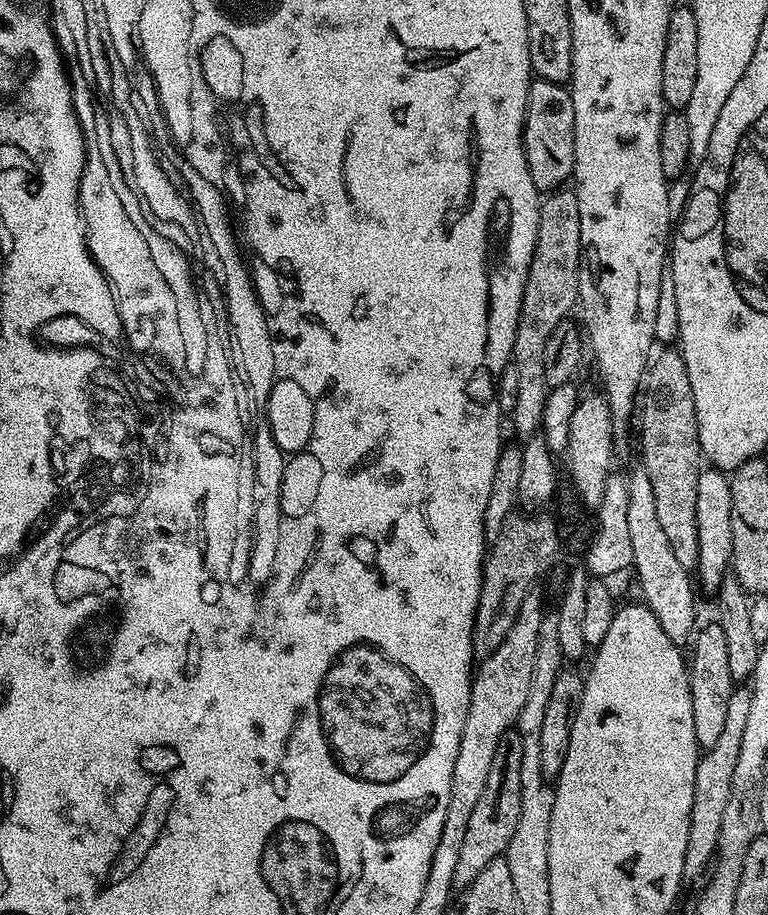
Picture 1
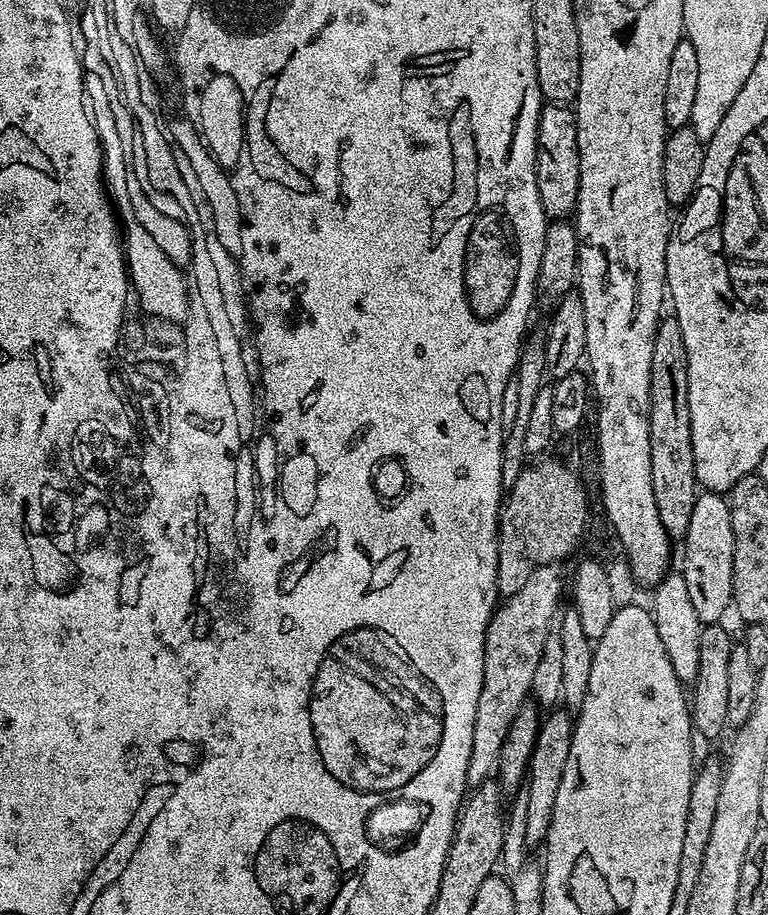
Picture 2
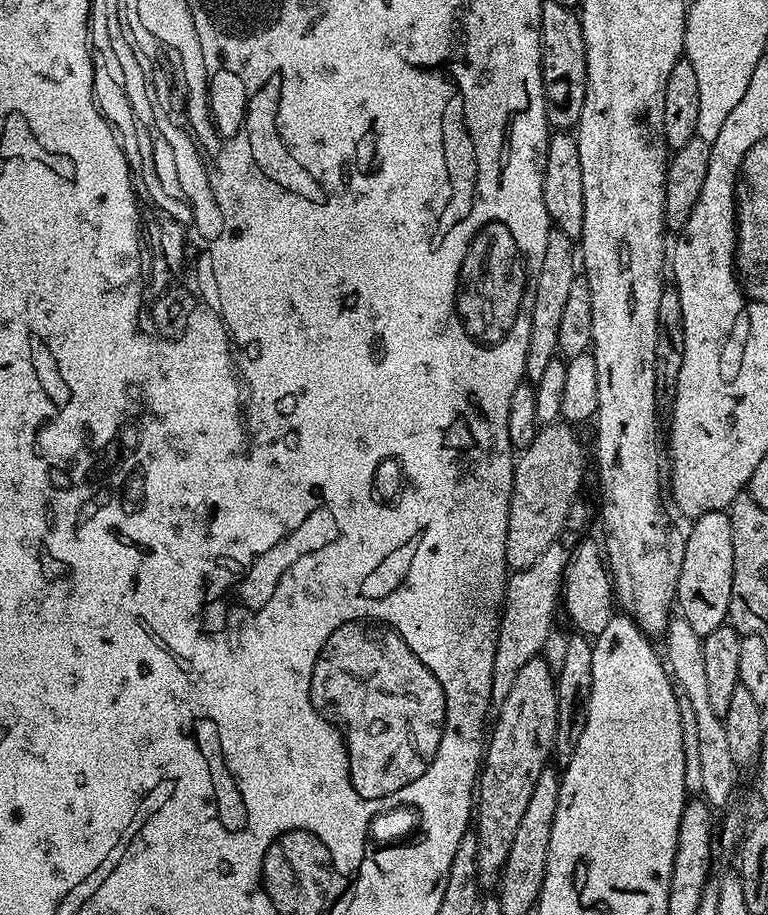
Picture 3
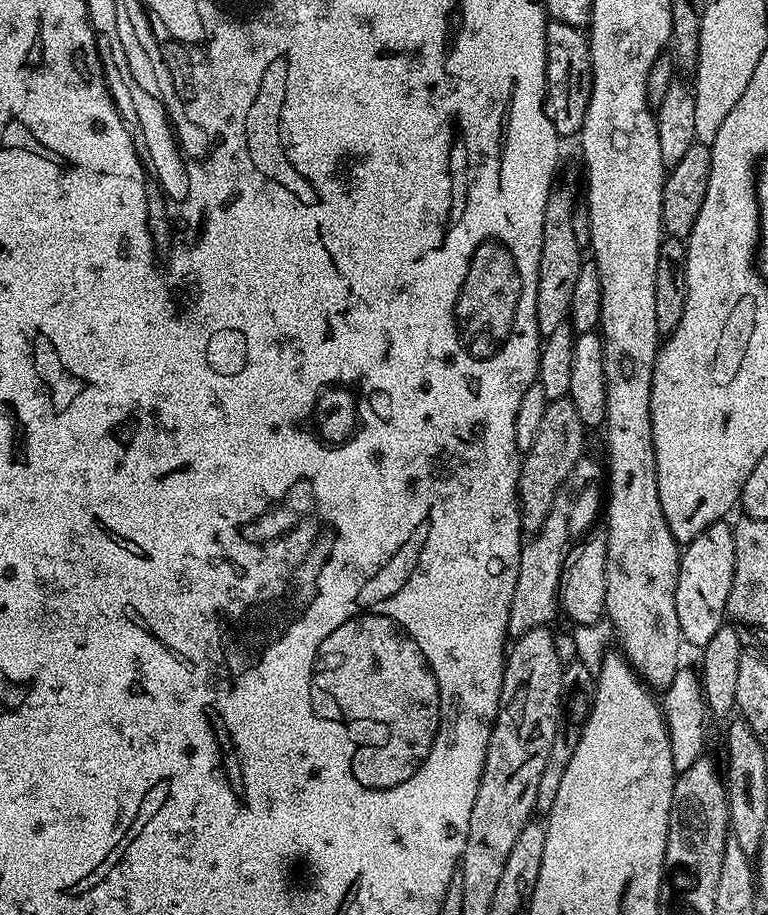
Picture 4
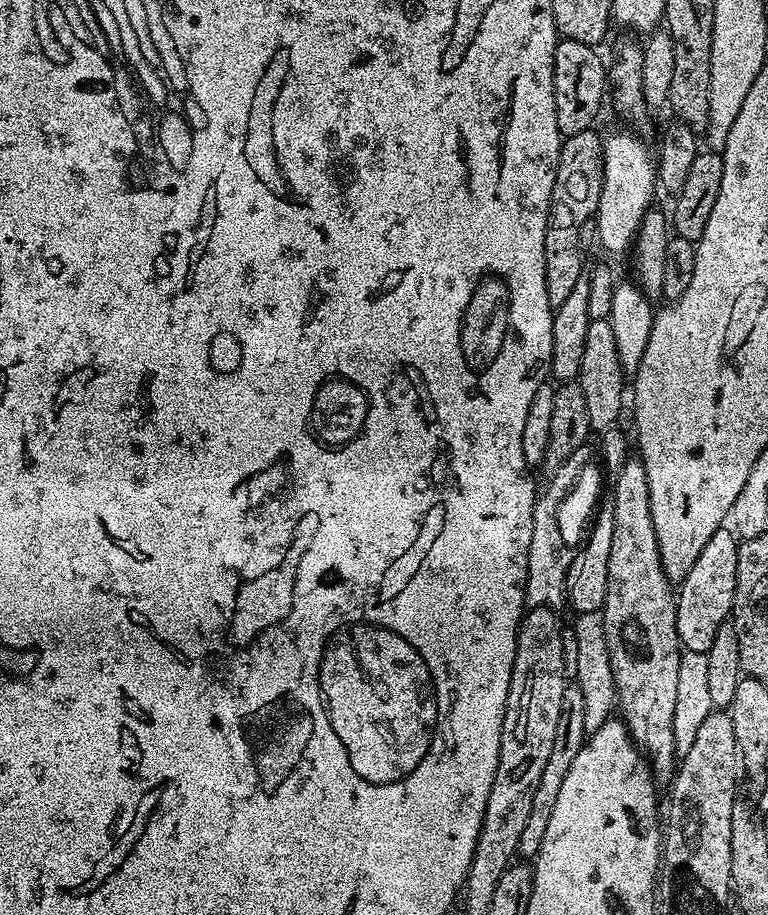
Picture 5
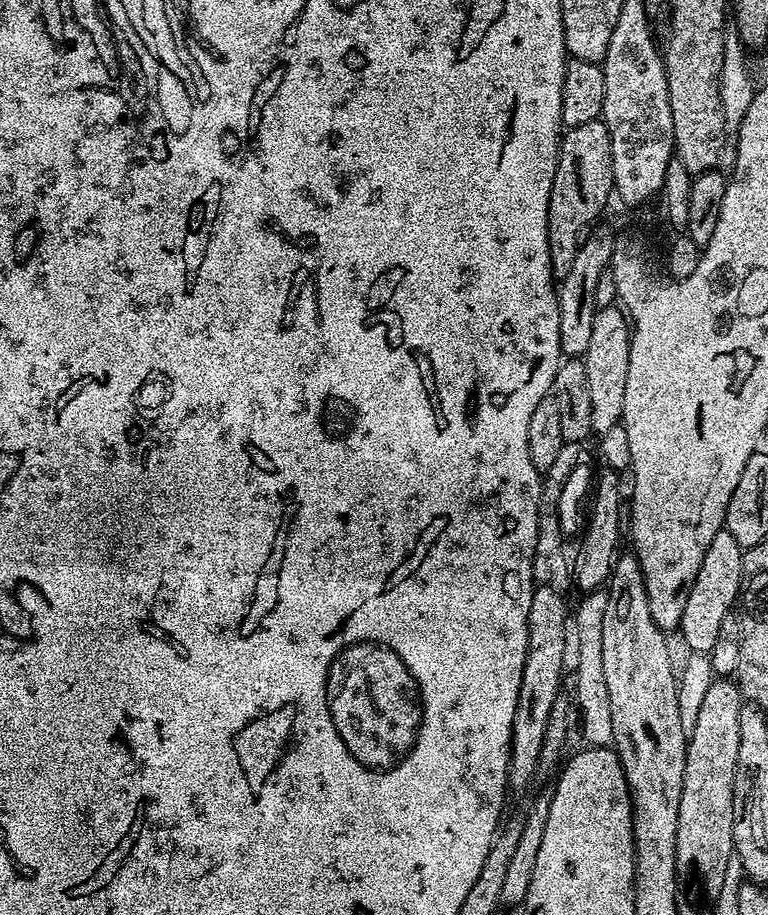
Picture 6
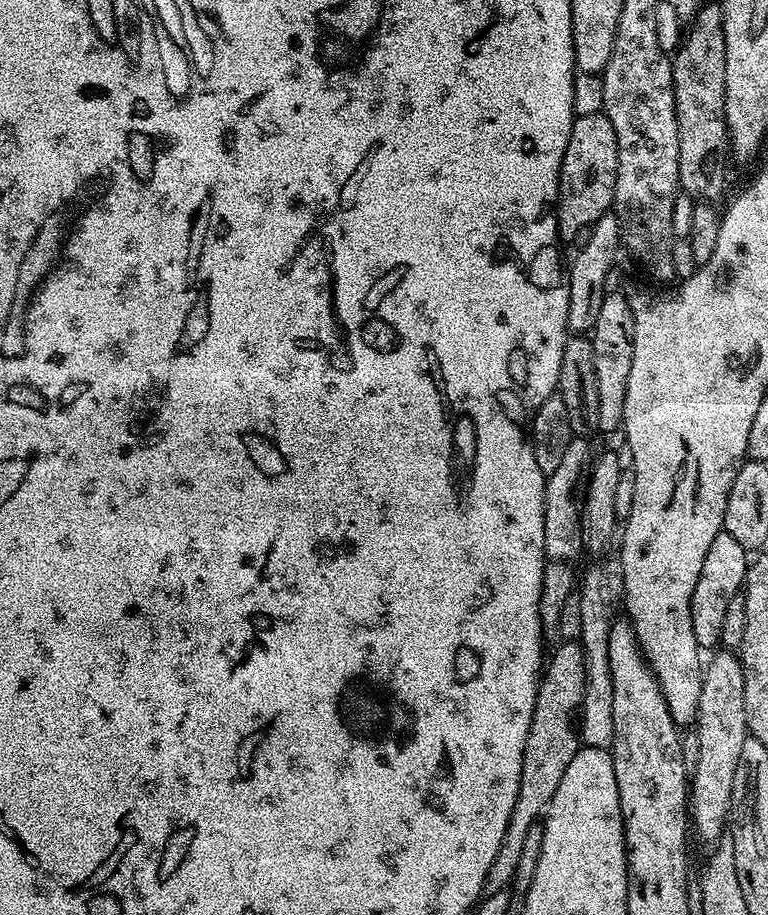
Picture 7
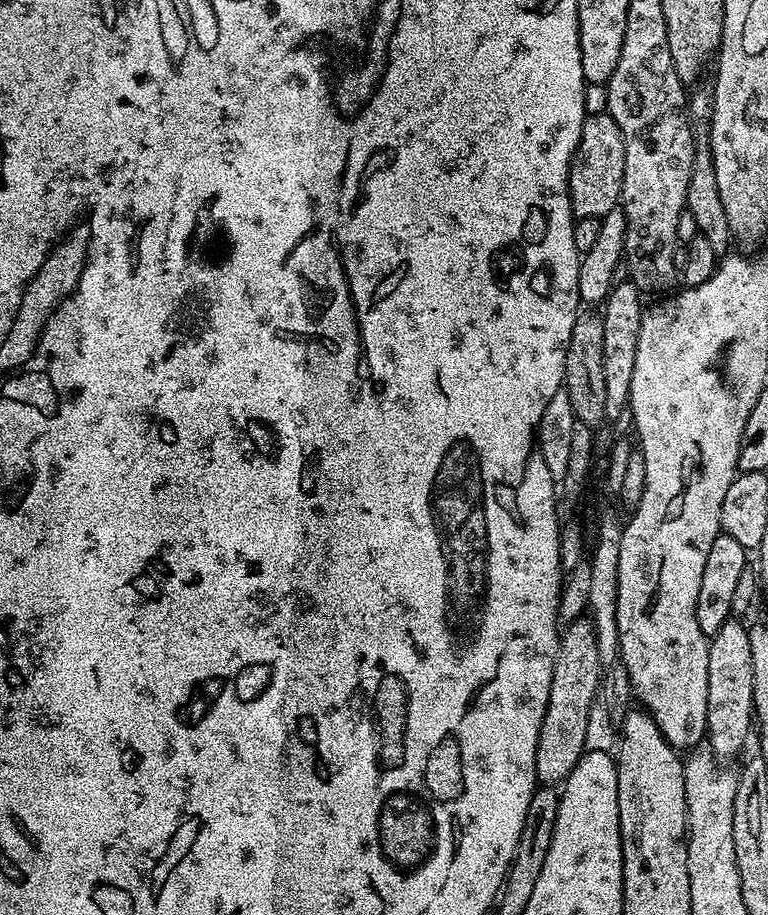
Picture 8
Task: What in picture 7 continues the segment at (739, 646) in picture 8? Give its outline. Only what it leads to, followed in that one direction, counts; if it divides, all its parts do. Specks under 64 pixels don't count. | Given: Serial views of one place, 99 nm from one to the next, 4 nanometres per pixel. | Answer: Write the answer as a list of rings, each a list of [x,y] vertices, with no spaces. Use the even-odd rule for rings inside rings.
[[[720,650],[715,653],[716,657],[712,661],[707,661],[704,670],[704,681],[702,682],[702,698],[698,698],[698,714],[694,721],[694,729],[696,728],[696,773],[693,771],[690,776],[690,824],[694,829],[694,836],[700,840],[716,840],[719,841],[720,835],[725,835],[726,825],[730,820],[730,809],[732,806],[732,787],[734,786],[734,770],[738,770],[738,757],[742,754],[742,742],[750,739],[748,735],[748,727],[746,726],[746,682],[742,674],[742,662],[739,655],[732,650]]]

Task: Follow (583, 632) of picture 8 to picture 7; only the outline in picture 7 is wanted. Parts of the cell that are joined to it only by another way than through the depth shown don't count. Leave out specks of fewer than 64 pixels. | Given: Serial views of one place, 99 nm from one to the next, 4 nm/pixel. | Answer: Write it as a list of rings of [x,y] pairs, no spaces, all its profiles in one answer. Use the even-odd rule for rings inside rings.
[[[560,642],[557,645],[553,652],[551,649],[542,669],[540,688],[536,691],[534,702],[534,718],[530,722],[530,734],[526,738],[526,750],[522,758],[522,782],[518,786],[518,799],[514,802],[514,810],[510,810],[510,822],[506,822],[502,846],[498,846],[498,854],[494,854],[494,862],[490,862],[490,870],[486,874],[484,886],[488,892],[499,892],[511,885],[518,870],[518,862],[522,859],[526,834],[538,818],[545,815],[548,803],[554,798],[554,790],[562,786],[562,778],[574,754],[582,747],[576,723],[587,686],[584,652],[576,642]]]

